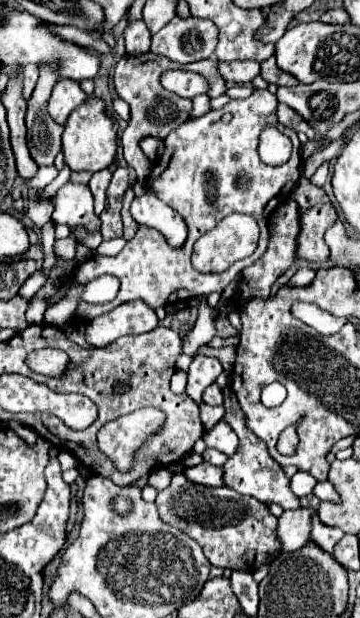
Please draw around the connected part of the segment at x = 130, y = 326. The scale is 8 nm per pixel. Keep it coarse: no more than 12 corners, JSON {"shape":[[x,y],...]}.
{"shape":[[127,301],[87,323],[85,339],[105,347],[147,333],[159,319],[143,301]]}

